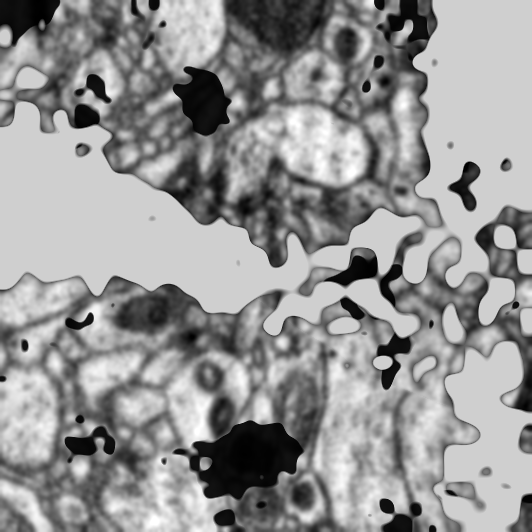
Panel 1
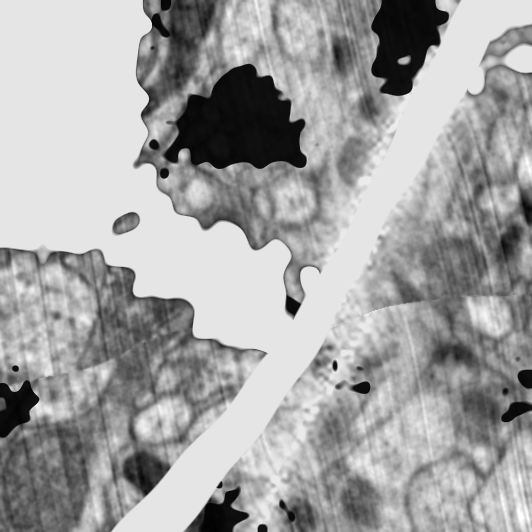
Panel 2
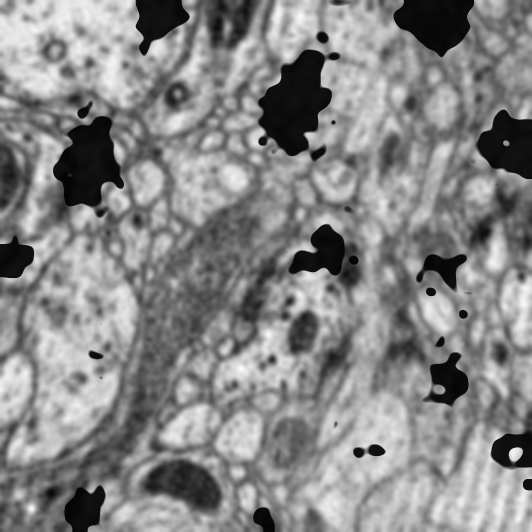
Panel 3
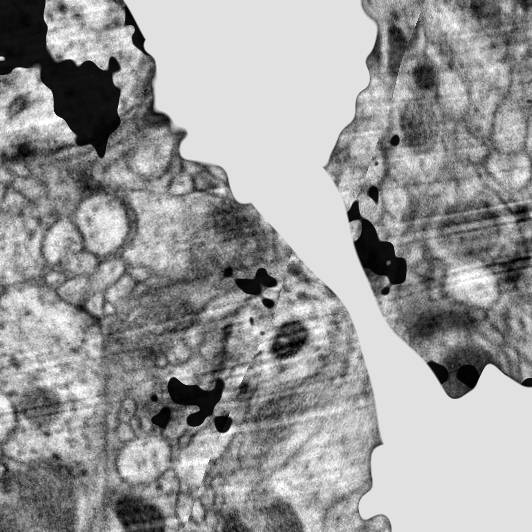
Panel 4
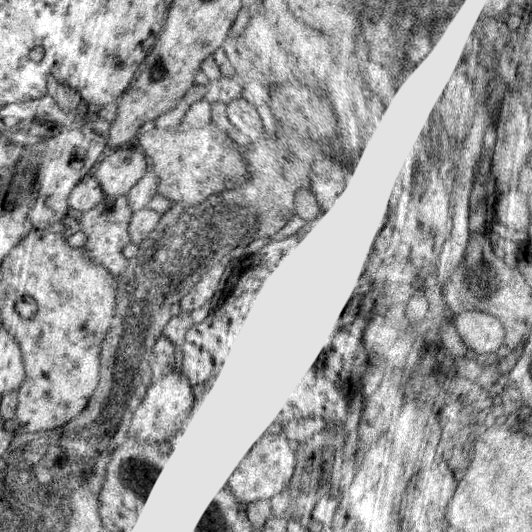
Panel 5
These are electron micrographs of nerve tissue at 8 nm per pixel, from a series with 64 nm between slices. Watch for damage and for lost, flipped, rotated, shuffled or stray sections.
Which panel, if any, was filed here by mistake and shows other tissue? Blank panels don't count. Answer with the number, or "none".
1

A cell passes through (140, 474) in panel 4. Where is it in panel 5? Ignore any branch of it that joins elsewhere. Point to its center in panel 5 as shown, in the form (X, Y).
(164, 410)

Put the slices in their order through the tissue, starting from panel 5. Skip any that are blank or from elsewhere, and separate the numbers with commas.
5, 3, 2, 4

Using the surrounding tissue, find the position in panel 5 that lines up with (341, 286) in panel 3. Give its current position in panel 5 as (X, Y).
(353, 324)

